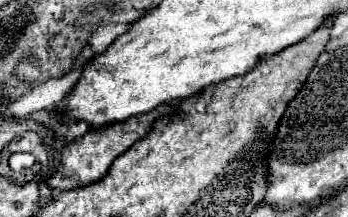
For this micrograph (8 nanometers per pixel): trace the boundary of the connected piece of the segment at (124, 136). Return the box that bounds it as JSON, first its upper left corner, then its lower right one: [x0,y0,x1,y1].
[47,107,175,191]

